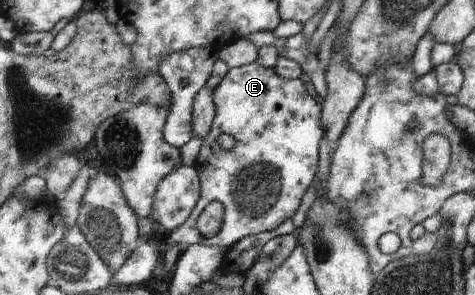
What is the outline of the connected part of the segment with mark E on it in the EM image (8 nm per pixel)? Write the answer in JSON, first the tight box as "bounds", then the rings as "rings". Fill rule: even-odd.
{"bounds":[168,61,324,248],"rings":[[[254,61],[253,63],[241,66],[241,67],[230,67],[228,73],[220,84],[213,90],[214,104],[216,107],[216,116],[213,118],[210,132],[205,136],[201,149],[199,150],[198,158],[193,164],[193,167],[196,169],[196,172],[199,176],[200,181],[200,196],[197,202],[197,205],[194,207],[194,210],[190,213],[190,216],[184,221],[184,224],[181,224],[178,228],[175,228],[168,236],[168,244],[181,244],[183,246],[187,245],[206,245],[207,247],[224,247],[228,248],[232,246],[235,242],[238,242],[240,239],[250,235],[257,235],[258,233],[265,233],[266,231],[274,230],[278,228],[284,221],[292,219],[296,214],[296,211],[300,208],[301,200],[306,191],[309,189],[309,186],[313,183],[318,165],[319,165],[319,144],[320,141],[324,138],[323,123],[321,122],[321,112],[322,106],[319,103],[316,103],[316,99],[312,97],[306,88],[304,83],[300,79],[285,79],[282,78],[279,74],[276,74],[274,68],[265,68],[260,65],[258,62]],[[220,134],[230,134],[232,138],[236,141],[235,147],[227,151],[224,148],[218,145],[216,139]],[[210,202],[221,202],[224,207],[224,216],[222,218],[222,227],[219,232],[211,238],[204,237],[198,228],[196,227],[196,221],[198,216],[202,214],[202,210],[210,204]]]}

